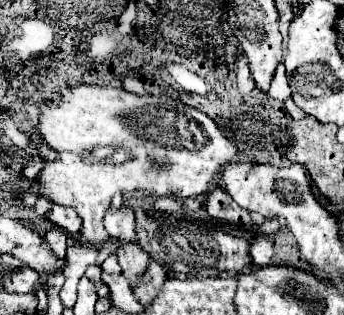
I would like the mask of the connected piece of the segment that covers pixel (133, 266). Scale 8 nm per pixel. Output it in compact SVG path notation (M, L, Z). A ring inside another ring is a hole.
M132 241L132 243L120 243L118 263L122 267L122 275L132 285L132 283L142 283L142 277L146 273L150 257L140 249L140 245L136 241Z

